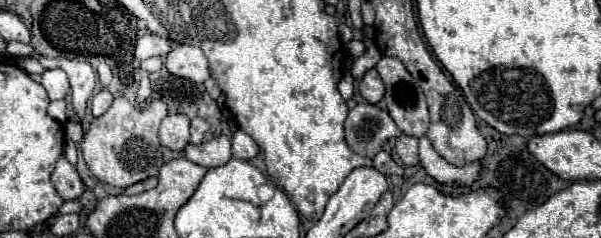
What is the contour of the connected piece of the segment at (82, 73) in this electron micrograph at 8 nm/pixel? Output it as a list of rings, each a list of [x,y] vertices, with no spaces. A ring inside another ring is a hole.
[[[33,55],[33,57],[39,59],[45,69],[63,69],[67,73],[69,83],[71,83],[73,109],[79,117],[83,117],[85,109],[87,109],[87,101],[93,95],[95,81],[97,81],[91,65],[87,65],[83,61],[73,61],[73,59],[67,59],[67,57],[55,57],[55,59],[41,57],[41,55]]]

